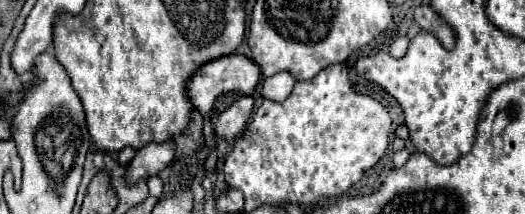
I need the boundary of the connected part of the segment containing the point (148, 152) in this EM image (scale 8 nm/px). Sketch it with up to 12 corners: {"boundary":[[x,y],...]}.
{"boundary":[[147,143],[137,151],[127,183],[161,173],[175,157],[175,143]]}

